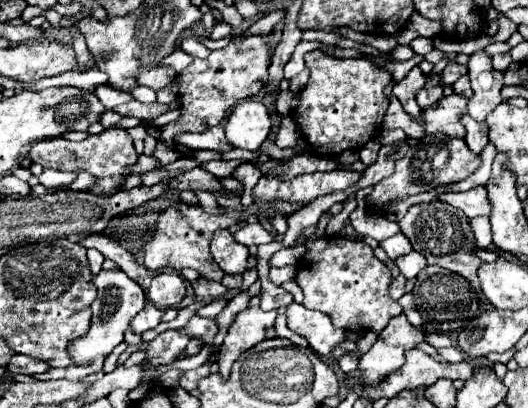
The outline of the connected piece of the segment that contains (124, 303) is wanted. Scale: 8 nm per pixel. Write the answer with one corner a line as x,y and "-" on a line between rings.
102,270
96,278
94,278
94,286
98,288
98,296
92,302
92,320
90,320
90,330
78,338
78,344
72,342
68,346
70,358
76,362
76,366
68,366
68,368
54,368
48,370
36,378
40,380
56,380
56,378
66,378
66,380
84,380
88,374
100,372
104,360
108,358
108,354
124,340
124,332
130,326
130,320
144,308
146,298
144,298
144,290
130,280
124,272
120,270

